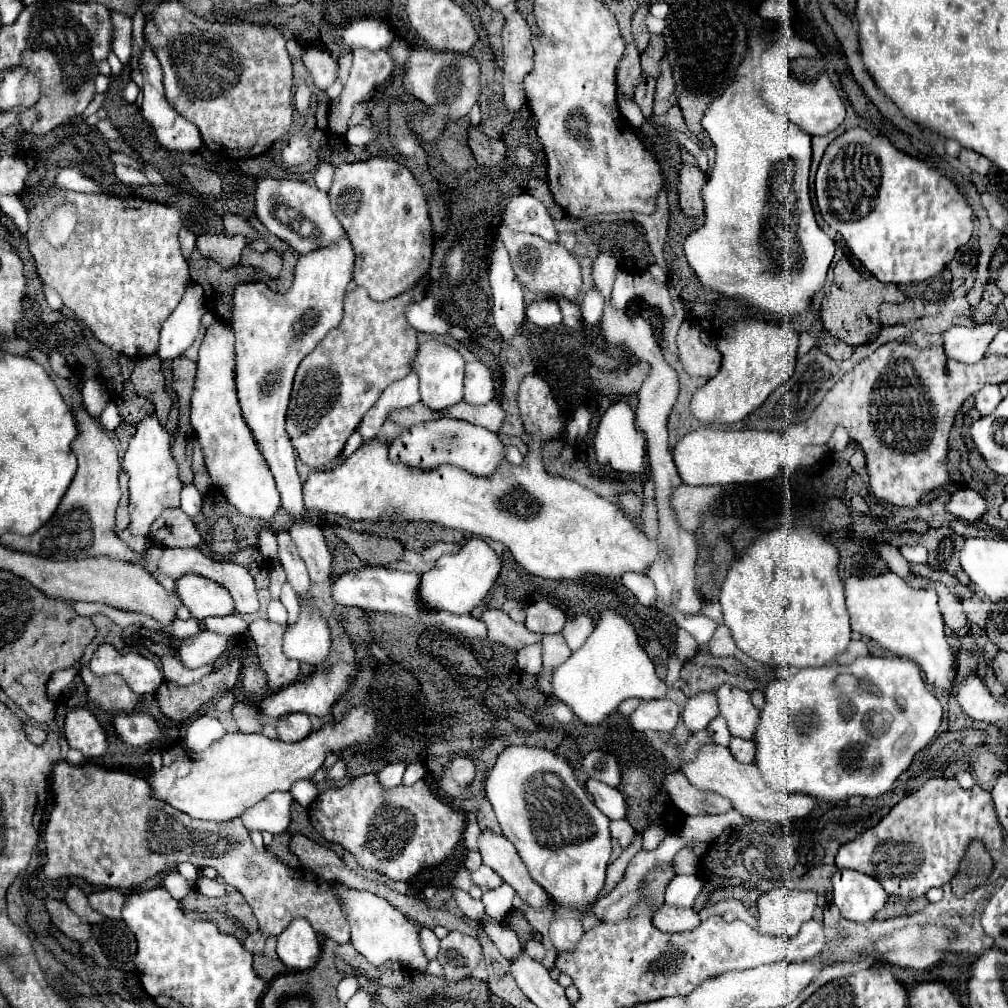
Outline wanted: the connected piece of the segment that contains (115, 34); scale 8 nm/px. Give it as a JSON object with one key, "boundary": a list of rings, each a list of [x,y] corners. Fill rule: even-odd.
{"boundary":[[[111,12],[112,52],[120,58],[122,64],[130,60],[132,52],[132,20],[120,12]]]}

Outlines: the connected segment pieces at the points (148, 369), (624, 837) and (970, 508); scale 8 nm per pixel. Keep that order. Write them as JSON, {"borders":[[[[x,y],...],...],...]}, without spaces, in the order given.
{"borders":[[[[146,356],[136,362],[136,368],[132,372],[134,388],[140,396],[150,398],[156,406],[156,416],[160,424],[166,424],[172,398],[166,394],[166,380],[162,372],[162,360],[158,356]]],[[[626,820],[610,822],[610,830],[612,830],[612,838],[616,838],[616,840],[620,842],[620,846],[622,846],[622,848],[626,848],[626,846],[632,842],[632,838],[636,836],[634,828],[632,828]]],[[[956,490],[948,504],[946,504],[946,510],[956,516],[956,518],[962,518],[962,520],[968,520],[968,522],[978,522],[986,510],[986,500],[974,492],[974,490]]]]}

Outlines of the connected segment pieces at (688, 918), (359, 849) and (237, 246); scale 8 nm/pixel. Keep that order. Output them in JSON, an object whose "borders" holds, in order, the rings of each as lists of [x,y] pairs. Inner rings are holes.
{"borders":[[[[662,904],[658,910],[654,910],[652,924],[662,932],[686,932],[694,930],[700,924],[700,918],[692,908],[674,908]]],[[[374,774],[360,776],[344,788],[336,788],[336,790],[330,788],[324,794],[320,794],[310,806],[310,820],[312,820],[314,828],[326,840],[338,842],[346,850],[350,850],[356,856],[360,866],[384,872],[392,880],[410,880],[422,868],[440,864],[446,856],[450,856],[454,852],[454,848],[458,846],[458,842],[462,838],[464,826],[466,826],[460,812],[454,812],[450,806],[446,806],[438,798],[434,798],[424,780],[420,780],[412,786],[400,784],[392,790],[382,790]]],[[[204,234],[204,236],[198,236],[198,240],[196,240],[196,248],[202,252],[202,256],[218,262],[222,268],[238,266],[240,252],[242,252],[244,246],[246,246],[244,236]]]]}

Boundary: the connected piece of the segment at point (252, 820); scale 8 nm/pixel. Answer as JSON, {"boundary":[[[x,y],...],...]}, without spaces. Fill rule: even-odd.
{"boundary":[[[272,792],[260,800],[254,808],[242,814],[248,830],[266,830],[280,834],[288,830],[288,806],[292,806],[290,792]]]}

